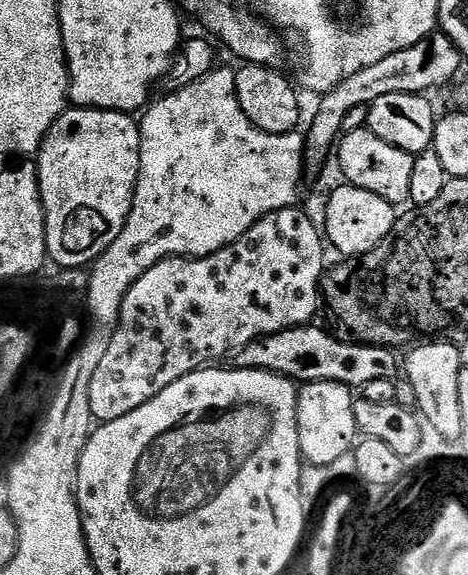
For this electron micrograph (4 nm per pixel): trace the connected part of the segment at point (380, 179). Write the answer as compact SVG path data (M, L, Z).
M366 127L345 133L335 149L335 161L341 164L341 173L348 184L359 187L363 191L371 191L371 195L379 195L379 199L387 199L394 207L406 204L411 195L411 173L415 171L414 154L403 151L399 147L391 147L379 135L375 135Z

